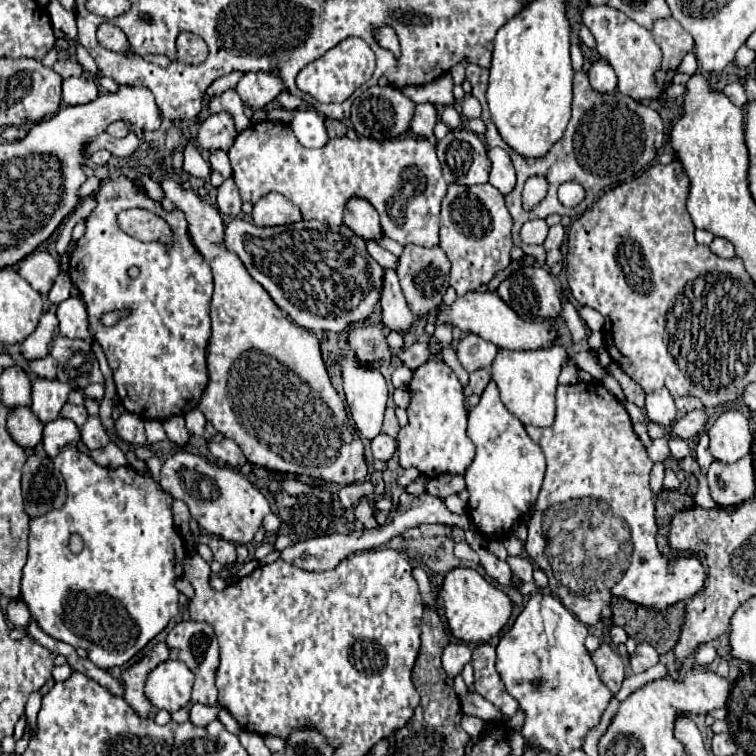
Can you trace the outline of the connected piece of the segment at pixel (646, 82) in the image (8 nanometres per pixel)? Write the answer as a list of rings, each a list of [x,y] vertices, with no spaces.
[[[587,6],[583,10],[583,24],[593,32],[599,56],[615,70],[619,92],[631,96],[633,100],[653,100],[663,94],[655,82],[655,72],[661,68],[661,52],[655,40],[651,40],[651,32],[647,28],[635,24],[631,18],[623,16],[623,12],[609,6]]]

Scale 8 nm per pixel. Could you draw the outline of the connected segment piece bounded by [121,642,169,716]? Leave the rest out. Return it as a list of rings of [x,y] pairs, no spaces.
[[[165,642],[155,644],[139,662],[127,666],[121,674],[121,684],[123,684],[123,700],[135,710],[137,716],[149,716],[153,706],[151,702],[143,696],[143,684],[147,680],[147,674],[163,660],[169,658],[169,648]]]

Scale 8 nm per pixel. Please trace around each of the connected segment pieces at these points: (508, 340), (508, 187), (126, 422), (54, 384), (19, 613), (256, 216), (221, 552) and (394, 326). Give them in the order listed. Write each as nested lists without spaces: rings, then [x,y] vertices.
[[[467,292],[465,296],[457,298],[451,306],[441,306],[435,314],[441,324],[457,326],[463,332],[473,332],[483,340],[493,342],[497,348],[507,350],[537,350],[547,348],[555,338],[555,328],[549,322],[533,322],[519,318],[497,294],[493,292]]]
[[[489,148],[487,152],[489,160],[491,160],[491,174],[489,174],[489,182],[501,192],[501,194],[509,194],[515,186],[515,168],[511,164],[509,154],[503,148]]]
[[[131,412],[121,414],[121,418],[115,422],[115,432],[121,440],[125,440],[131,446],[145,446],[147,444],[143,420]]]
[[[37,378],[33,382],[33,404],[31,404],[33,414],[43,424],[57,420],[63,404],[67,402],[67,394],[71,390],[75,390],[75,386],[71,386],[71,384],[63,384],[59,380]]]
[[[15,598],[9,602],[7,606],[7,618],[13,626],[19,626],[19,628],[25,628],[31,620],[31,614],[29,614],[29,608],[27,604],[21,600],[21,598]]]
[[[277,192],[263,196],[253,206],[251,216],[253,216],[255,226],[279,226],[279,224],[291,224],[291,222],[301,220],[299,208]]]
[[[207,536],[205,542],[211,546],[217,562],[221,562],[221,564],[231,564],[231,562],[235,562],[237,552],[235,552],[235,544],[233,544],[233,542],[227,542],[227,540],[223,540],[223,538],[213,538],[213,536]]]
[[[385,270],[383,276],[383,296],[381,296],[383,324],[399,334],[407,334],[415,322],[413,312],[407,308],[407,300],[401,292],[395,270]]]

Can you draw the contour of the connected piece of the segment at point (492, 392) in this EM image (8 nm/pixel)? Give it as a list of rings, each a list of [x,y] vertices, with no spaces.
[[[493,380],[481,394],[479,404],[469,412],[467,434],[477,448],[477,454],[465,472],[469,490],[467,514],[481,534],[503,538],[519,518],[533,508],[545,476],[545,456],[529,438],[525,426],[501,404],[499,390]]]

